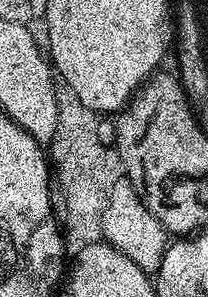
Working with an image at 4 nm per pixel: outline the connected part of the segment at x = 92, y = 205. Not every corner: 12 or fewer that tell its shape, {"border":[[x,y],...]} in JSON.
{"border":[[63,99],[48,160],[74,250],[102,240],[120,183],[99,113]]}

